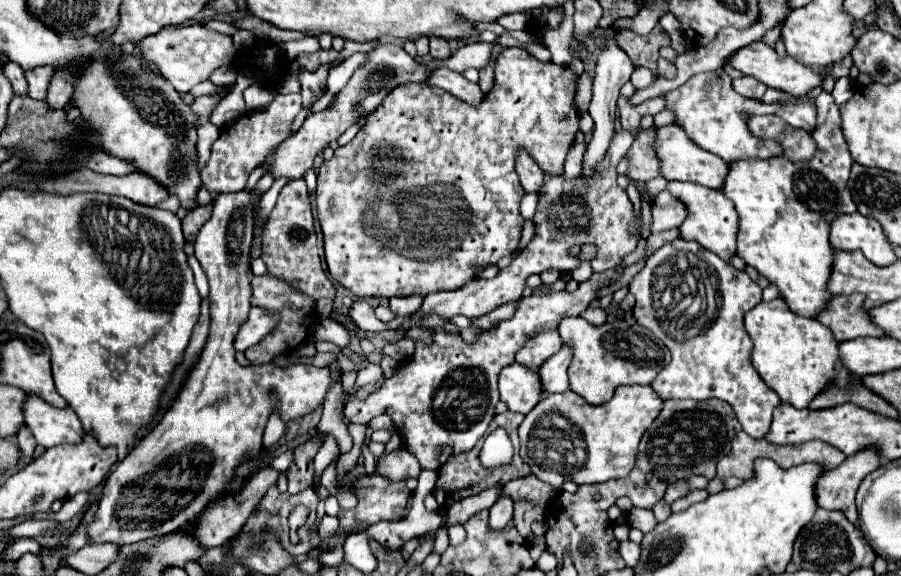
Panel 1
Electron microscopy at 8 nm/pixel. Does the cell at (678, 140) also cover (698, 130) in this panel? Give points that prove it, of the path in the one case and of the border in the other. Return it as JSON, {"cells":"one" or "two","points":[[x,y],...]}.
{"cells":"two","points":[[676,123],[683,127],[687,136],[698,147],[711,152],[711,154],[720,156],[725,162],[730,163]]}

